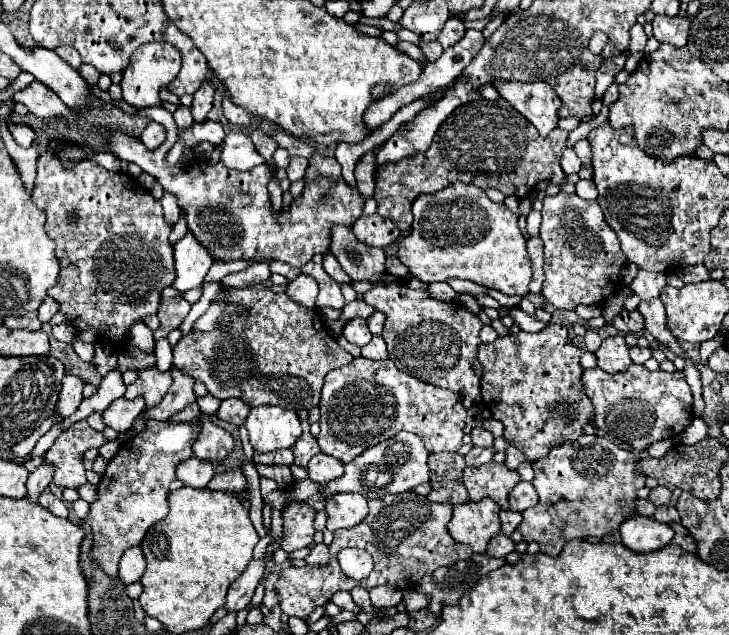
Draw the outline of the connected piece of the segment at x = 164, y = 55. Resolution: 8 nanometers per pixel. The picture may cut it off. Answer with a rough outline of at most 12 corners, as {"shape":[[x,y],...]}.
{"shape":[[171,44],[139,46],[123,72],[123,100],[159,106],[159,90],[179,74]]}

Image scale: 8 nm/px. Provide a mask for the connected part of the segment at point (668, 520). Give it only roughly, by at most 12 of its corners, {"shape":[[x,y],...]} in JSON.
{"shape":[[673,504],[657,506],[655,520],[673,524],[679,522],[679,514]]}

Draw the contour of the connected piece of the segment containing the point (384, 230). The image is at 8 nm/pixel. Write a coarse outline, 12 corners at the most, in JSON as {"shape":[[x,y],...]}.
{"shape":[[361,216],[353,232],[363,244],[387,248],[399,238],[393,220]]}

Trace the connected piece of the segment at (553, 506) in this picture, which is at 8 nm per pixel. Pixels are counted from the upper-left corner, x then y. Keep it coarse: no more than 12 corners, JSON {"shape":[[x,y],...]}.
{"shape":[[579,436],[533,462],[519,532],[557,556],[635,514],[637,458]]}

